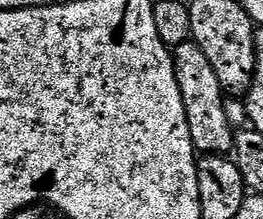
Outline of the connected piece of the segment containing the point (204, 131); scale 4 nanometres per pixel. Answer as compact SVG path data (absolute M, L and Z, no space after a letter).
M190 39L172 50L175 75L179 79L179 91L183 95L183 107L190 110L192 143L194 150L200 154L225 155L232 150L235 136L225 109L227 94L222 88L221 78L215 73L202 46L198 42L196 45L195 41Z

